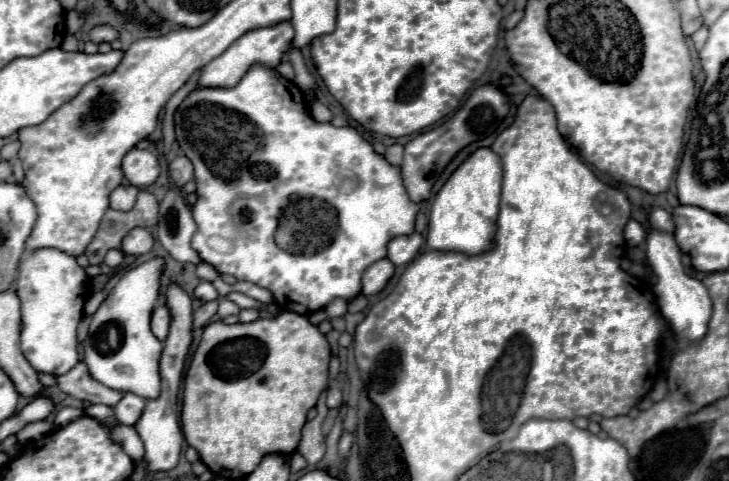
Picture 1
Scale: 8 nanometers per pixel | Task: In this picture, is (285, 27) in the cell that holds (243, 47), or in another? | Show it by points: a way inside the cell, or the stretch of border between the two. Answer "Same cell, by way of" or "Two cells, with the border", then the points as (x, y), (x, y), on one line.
Same cell, by way of (259, 35)

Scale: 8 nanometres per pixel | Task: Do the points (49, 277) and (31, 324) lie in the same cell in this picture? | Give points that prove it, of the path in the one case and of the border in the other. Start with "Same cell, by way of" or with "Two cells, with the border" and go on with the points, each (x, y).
Same cell, by way of (44, 300)

